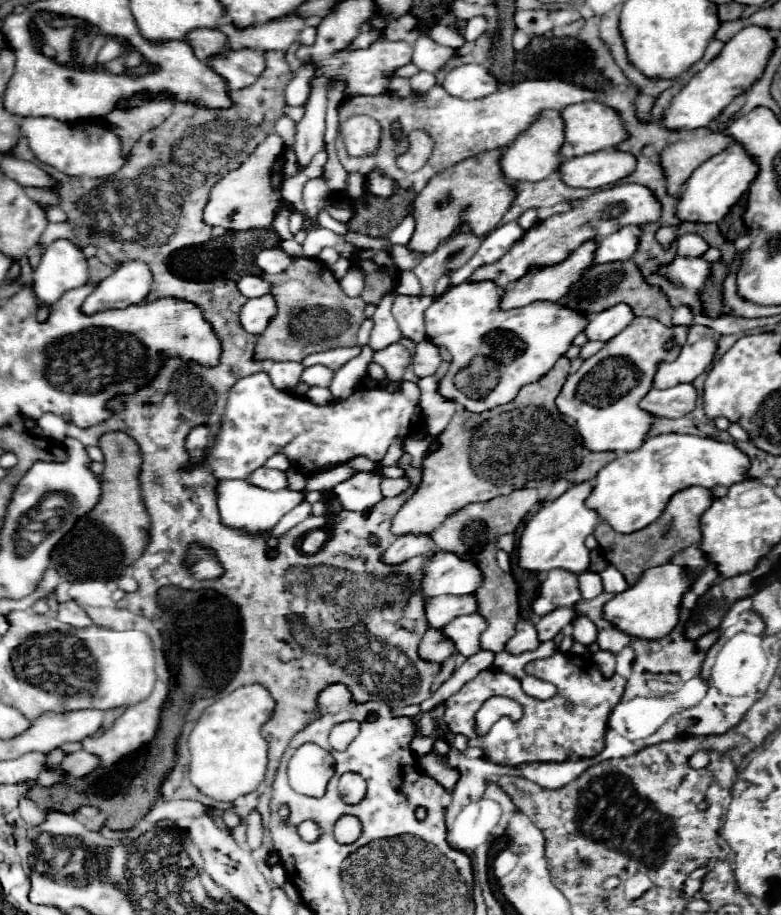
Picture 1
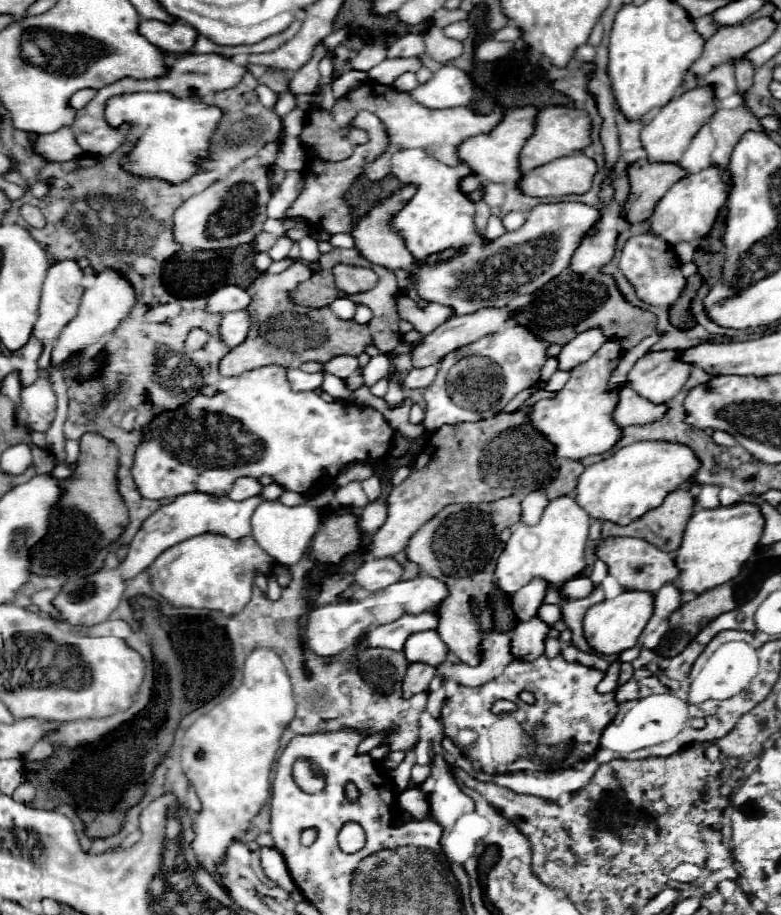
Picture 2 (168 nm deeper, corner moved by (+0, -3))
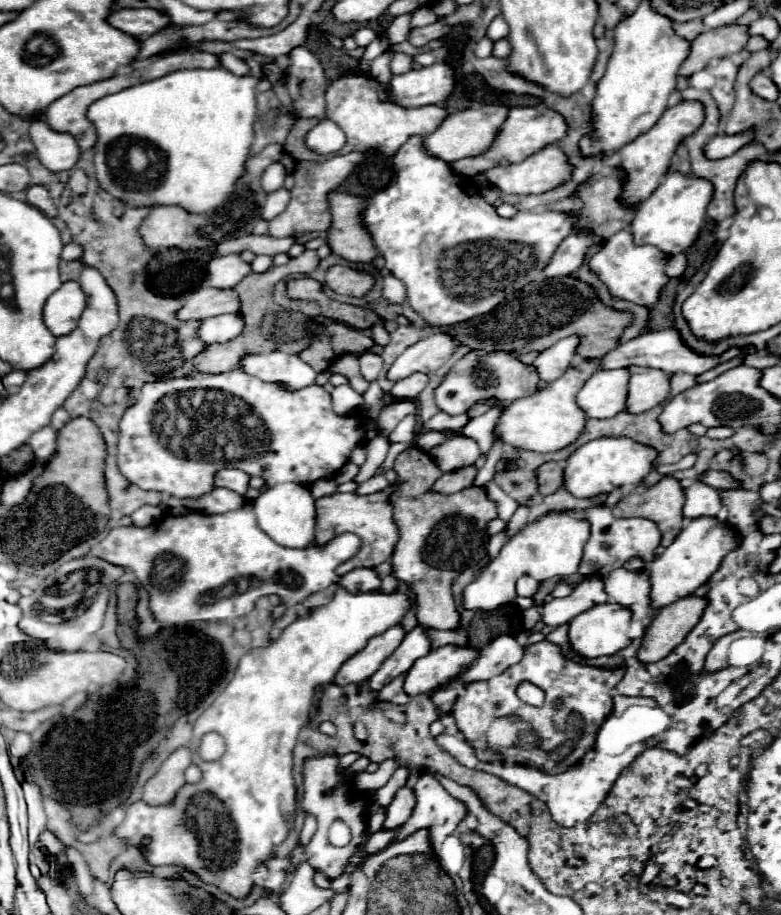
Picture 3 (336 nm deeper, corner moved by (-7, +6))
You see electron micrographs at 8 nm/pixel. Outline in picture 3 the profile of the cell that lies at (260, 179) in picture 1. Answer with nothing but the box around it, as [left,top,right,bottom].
[140,144,282,250]

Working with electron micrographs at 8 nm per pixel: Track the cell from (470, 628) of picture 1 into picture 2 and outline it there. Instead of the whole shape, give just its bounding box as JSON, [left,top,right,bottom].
[403,631,447,665]

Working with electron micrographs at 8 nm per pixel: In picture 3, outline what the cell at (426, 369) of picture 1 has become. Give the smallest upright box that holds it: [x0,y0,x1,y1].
[390,372,428,400]

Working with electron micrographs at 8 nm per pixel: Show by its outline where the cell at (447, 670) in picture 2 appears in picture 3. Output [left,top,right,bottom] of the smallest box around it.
[404,646,480,696]

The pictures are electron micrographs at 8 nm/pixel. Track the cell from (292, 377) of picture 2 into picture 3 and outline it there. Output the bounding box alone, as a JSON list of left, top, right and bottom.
[240,352,316,388]

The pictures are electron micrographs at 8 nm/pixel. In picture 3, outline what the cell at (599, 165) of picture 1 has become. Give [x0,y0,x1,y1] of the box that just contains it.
[484,144,574,194]

